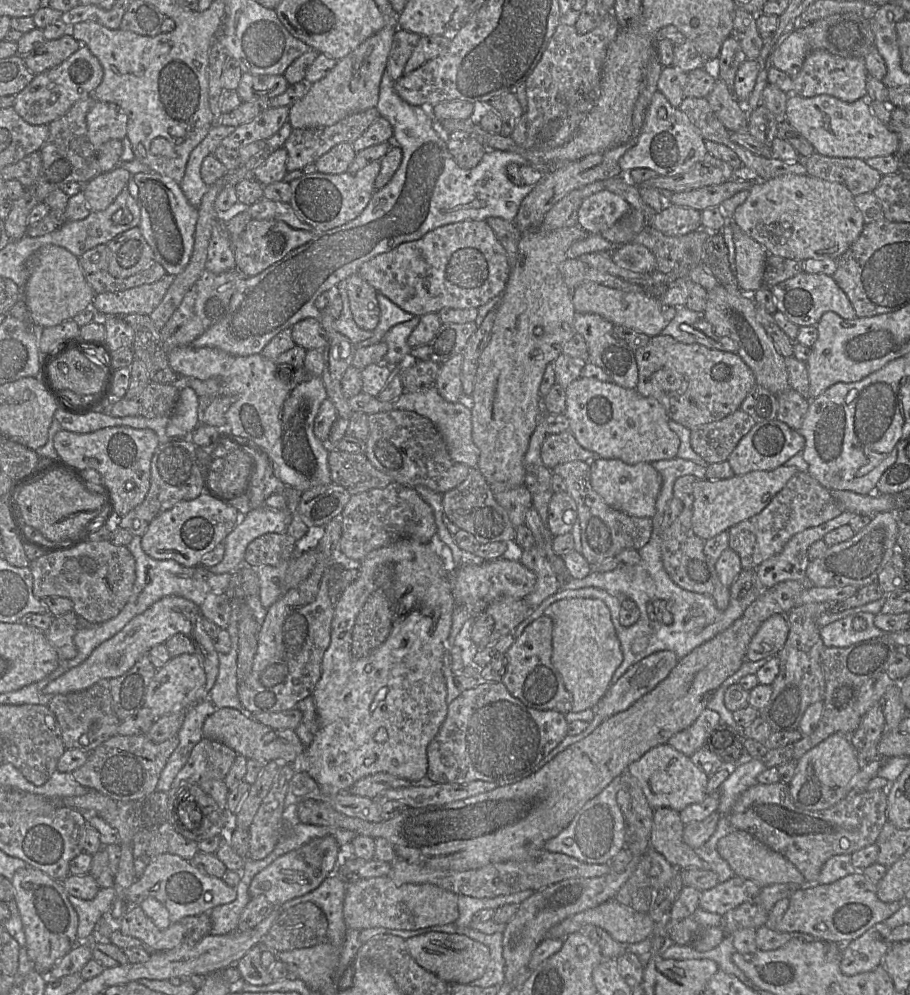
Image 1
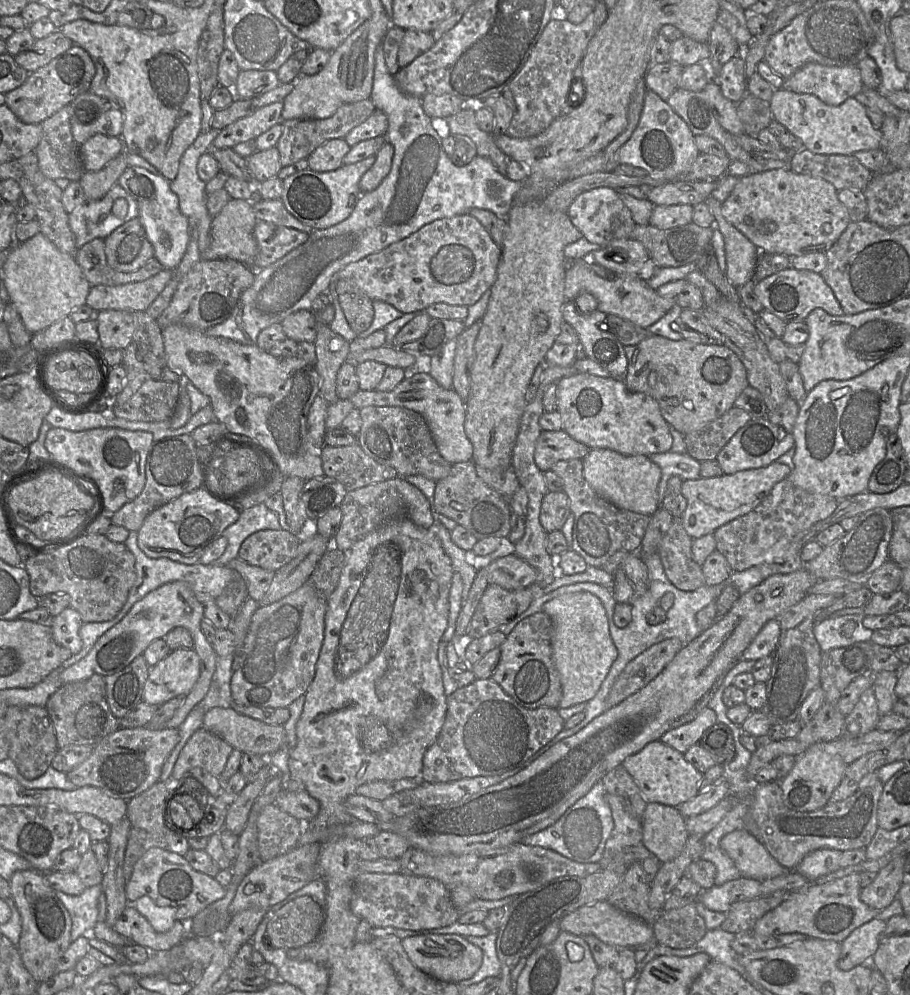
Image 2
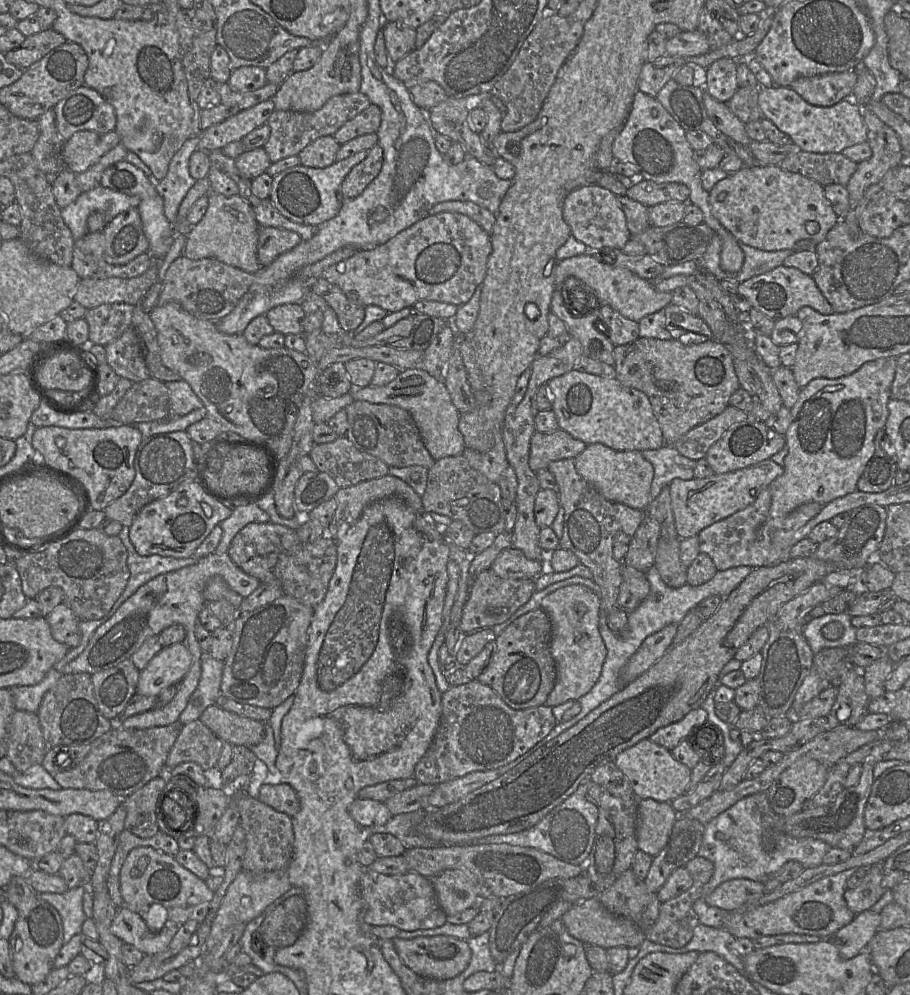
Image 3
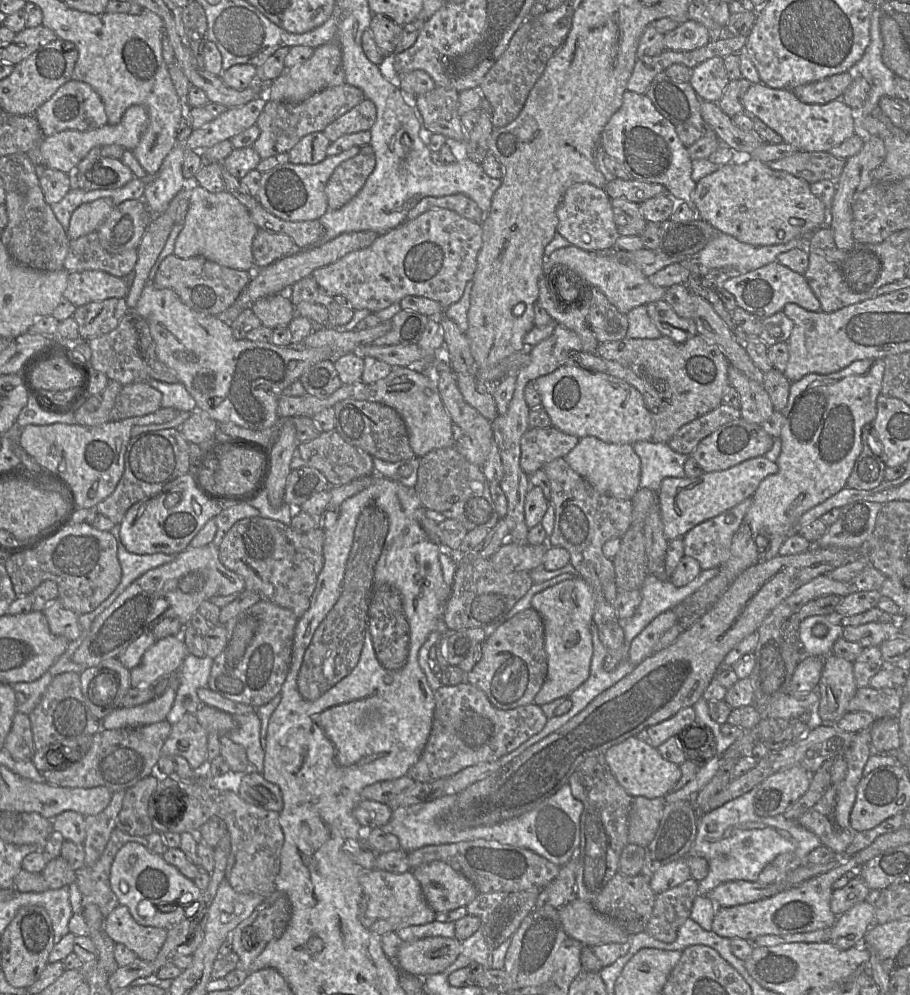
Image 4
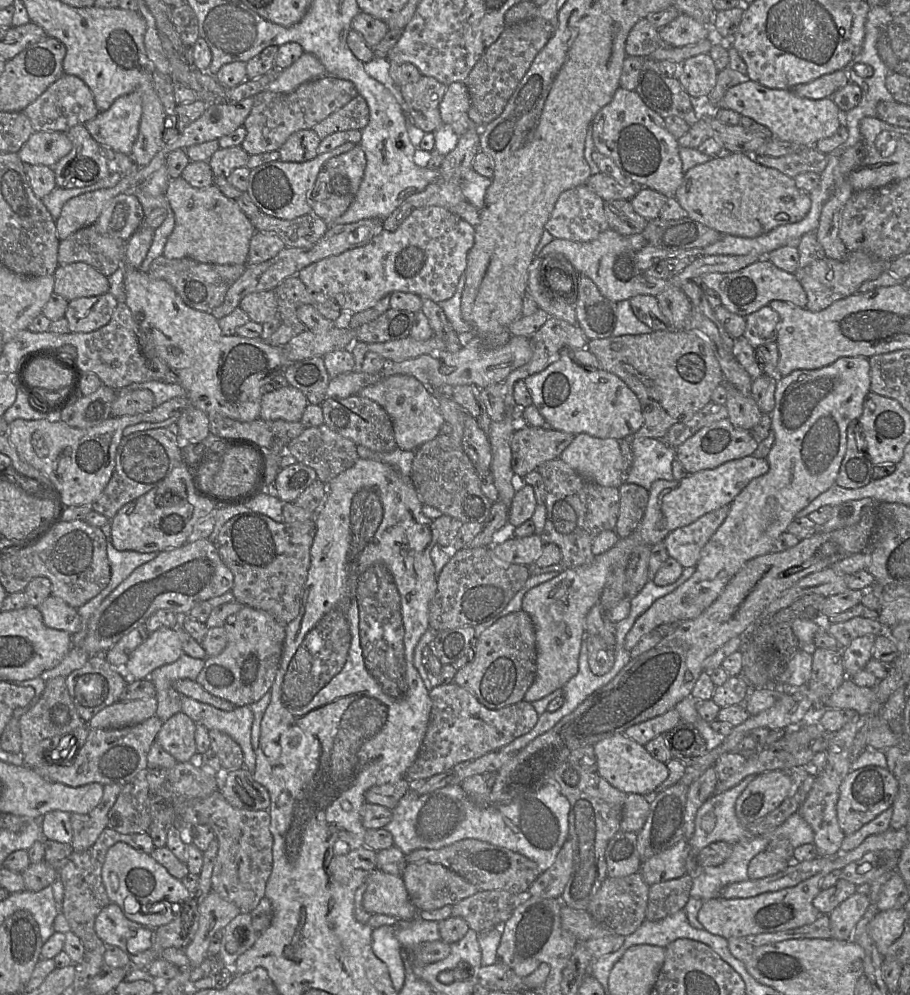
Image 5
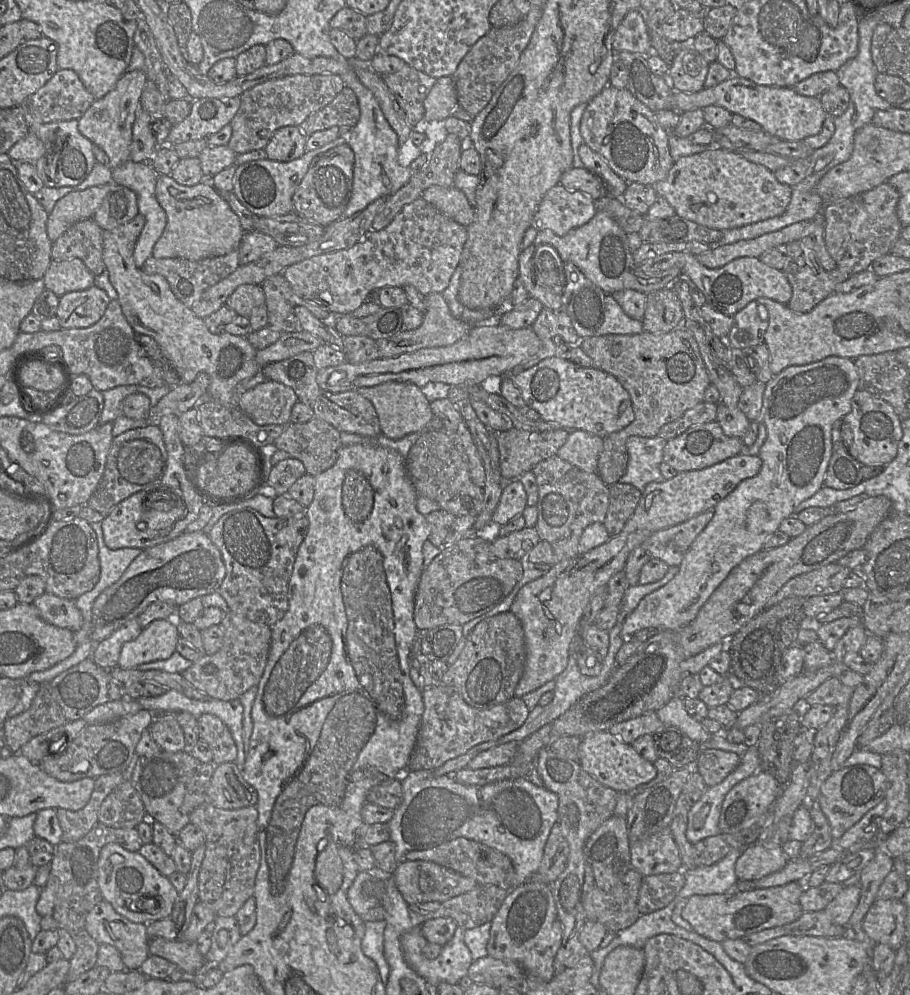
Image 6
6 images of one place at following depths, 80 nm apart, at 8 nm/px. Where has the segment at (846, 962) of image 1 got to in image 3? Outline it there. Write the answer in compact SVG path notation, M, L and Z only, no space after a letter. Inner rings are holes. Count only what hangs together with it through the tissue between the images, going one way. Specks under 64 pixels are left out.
M865 910L857 913L854 919L829 937L821 940L834 944L842 959L848 960L866 951L867 946L876 932L880 929L881 916L879 913Z

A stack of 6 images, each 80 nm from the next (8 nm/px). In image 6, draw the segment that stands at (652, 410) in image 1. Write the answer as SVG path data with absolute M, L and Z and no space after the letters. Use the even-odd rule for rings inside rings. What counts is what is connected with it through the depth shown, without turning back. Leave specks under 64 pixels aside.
M555 356L542 360L535 366L513 376L511 380L521 391L526 405L536 410L542 420L556 422L569 431L583 430L605 438L627 427L635 417L629 393L613 375L595 367L581 367Z

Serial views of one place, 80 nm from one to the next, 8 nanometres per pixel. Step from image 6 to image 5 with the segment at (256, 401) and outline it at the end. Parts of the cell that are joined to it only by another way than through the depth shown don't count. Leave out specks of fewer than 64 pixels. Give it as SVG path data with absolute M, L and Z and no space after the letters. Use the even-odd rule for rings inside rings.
M290 385L281 386L262 396L259 419L300 421L308 404L306 396L300 390Z

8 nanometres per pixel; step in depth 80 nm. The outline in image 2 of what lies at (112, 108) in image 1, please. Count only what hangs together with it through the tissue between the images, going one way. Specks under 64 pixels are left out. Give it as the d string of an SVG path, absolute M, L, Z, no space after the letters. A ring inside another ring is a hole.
M87 91L78 95L70 104L71 131L79 145L96 134L121 136L124 115L116 102Z

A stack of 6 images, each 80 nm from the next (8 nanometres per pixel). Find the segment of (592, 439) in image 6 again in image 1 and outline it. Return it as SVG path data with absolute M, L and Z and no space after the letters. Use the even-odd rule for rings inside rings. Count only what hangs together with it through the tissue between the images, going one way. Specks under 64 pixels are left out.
M598 458L590 466L592 487L609 506L640 518L652 518L656 514L662 477L650 463L630 465L618 459Z

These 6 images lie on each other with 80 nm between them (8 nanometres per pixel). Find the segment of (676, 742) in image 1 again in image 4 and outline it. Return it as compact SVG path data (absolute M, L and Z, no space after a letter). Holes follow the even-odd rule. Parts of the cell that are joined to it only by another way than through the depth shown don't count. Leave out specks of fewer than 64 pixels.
M686 707L679 710L671 718L643 729L636 737L657 748L667 739L675 737L682 729L695 721L696 712L694 708Z

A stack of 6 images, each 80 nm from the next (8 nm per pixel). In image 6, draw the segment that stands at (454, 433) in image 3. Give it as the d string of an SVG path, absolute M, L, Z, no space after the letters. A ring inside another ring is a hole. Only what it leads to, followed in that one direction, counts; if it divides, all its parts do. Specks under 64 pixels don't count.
M390 381L376 386L362 387L357 392L374 405L382 434L385 436L400 439L408 434L422 433L430 429L430 423L434 418L431 401L416 384Z

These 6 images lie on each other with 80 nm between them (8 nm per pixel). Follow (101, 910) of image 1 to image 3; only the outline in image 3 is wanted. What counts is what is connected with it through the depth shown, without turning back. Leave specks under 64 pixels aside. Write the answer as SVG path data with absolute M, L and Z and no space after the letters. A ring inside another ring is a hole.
M84 887L71 888L65 893L39 893L39 897L51 904L59 913L63 926L64 944L81 933L81 928L88 917L83 910Z

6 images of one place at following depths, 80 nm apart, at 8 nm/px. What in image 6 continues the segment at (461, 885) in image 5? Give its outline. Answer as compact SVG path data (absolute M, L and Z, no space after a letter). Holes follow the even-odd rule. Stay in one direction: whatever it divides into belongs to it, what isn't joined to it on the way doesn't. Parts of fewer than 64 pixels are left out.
M400 861L393 873L393 880L409 905L443 903L478 885L472 878L430 861Z

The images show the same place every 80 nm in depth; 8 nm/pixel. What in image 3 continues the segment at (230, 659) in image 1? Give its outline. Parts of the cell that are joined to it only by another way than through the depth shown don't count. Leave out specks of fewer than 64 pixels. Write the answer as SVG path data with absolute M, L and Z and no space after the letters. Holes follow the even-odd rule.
M203 652L198 686L180 714L178 723L186 724L193 720L200 720L204 710L215 705L216 699L222 695L220 687L223 665L224 660L215 659L209 653Z

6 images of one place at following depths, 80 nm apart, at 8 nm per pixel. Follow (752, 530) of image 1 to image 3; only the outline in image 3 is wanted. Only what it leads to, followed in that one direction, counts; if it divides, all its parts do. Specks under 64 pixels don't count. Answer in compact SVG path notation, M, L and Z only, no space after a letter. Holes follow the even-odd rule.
M767 487L746 508L701 530L697 535L700 553L711 557L718 571L739 566L773 566L787 560L795 532L814 518L824 504L804 503L783 518L770 518L770 505L771 495Z

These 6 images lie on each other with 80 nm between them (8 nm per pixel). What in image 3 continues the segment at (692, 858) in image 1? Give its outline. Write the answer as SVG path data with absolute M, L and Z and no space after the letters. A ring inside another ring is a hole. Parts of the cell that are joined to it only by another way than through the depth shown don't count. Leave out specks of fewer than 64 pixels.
M638 801L636 838L639 850L656 856L667 844L678 813L667 802Z

